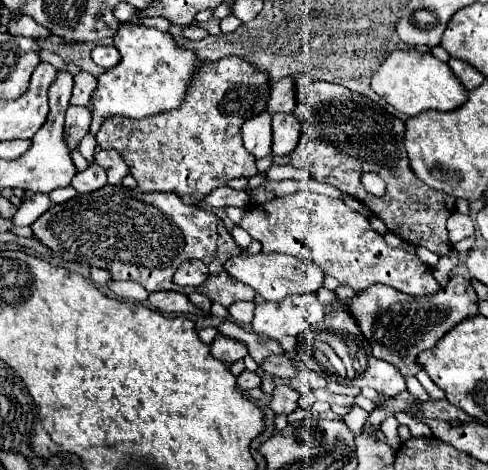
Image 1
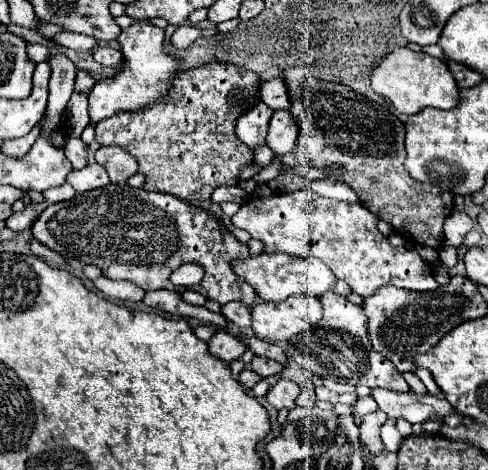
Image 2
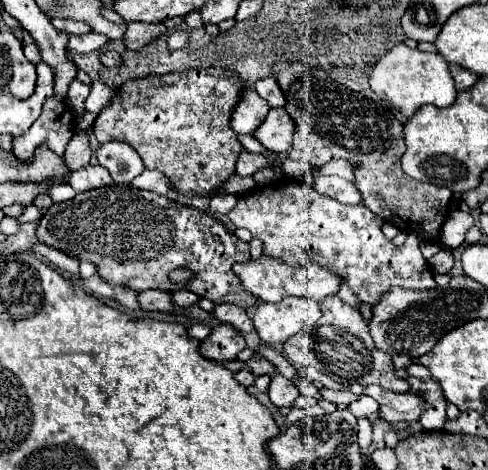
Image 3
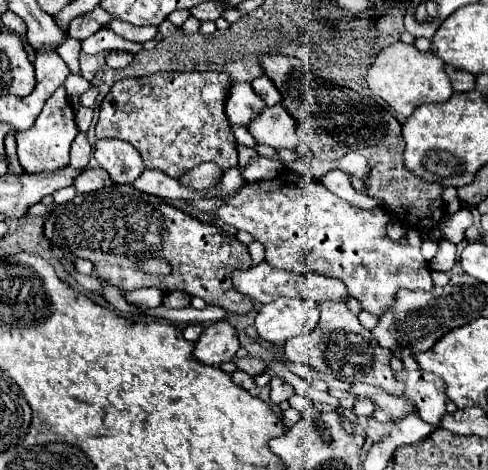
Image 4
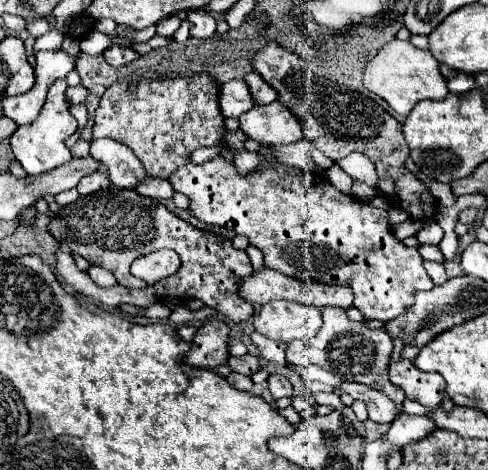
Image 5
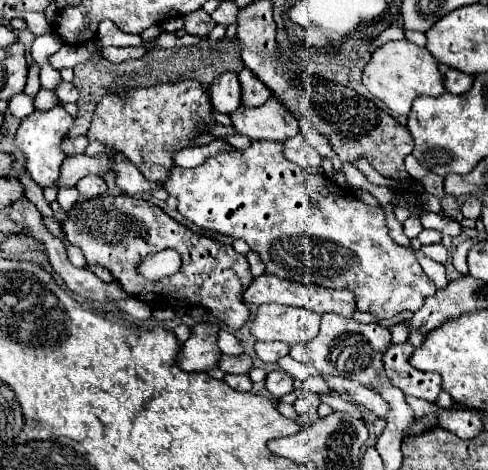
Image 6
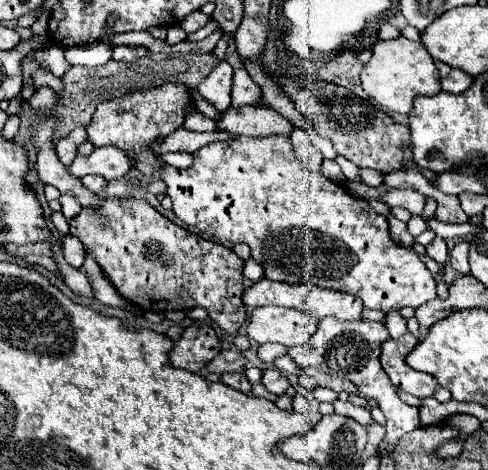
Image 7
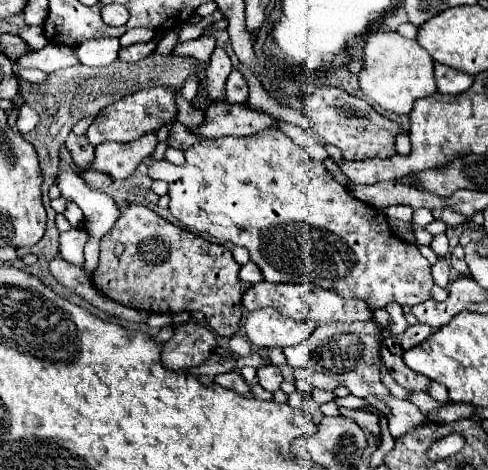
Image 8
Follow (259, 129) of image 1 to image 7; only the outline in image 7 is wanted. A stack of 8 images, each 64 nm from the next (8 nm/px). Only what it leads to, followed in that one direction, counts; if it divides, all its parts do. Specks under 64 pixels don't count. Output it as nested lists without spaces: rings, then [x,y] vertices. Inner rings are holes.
[[[228,34],[220,38],[216,48],[212,50],[216,58],[216,66],[212,72],[198,84],[198,92],[214,104],[216,110],[230,108],[230,86],[232,86],[232,66],[226,62],[226,46],[228,46]]]

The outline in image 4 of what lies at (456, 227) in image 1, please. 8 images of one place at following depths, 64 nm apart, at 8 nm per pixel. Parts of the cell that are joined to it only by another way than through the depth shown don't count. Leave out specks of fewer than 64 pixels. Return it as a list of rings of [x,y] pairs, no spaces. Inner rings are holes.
[[[460,208],[456,214],[450,216],[450,220],[446,222],[446,226],[442,228],[444,232],[444,238],[454,242],[454,244],[460,244],[464,240],[464,230],[472,224],[472,212],[468,208]]]

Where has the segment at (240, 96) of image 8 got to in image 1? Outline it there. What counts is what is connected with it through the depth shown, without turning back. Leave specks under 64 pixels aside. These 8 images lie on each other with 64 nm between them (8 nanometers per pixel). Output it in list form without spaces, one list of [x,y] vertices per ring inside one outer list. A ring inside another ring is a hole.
[[[280,78],[272,82],[270,86],[270,98],[268,98],[268,110],[274,112],[294,112],[294,98],[296,92],[292,92],[292,78]]]

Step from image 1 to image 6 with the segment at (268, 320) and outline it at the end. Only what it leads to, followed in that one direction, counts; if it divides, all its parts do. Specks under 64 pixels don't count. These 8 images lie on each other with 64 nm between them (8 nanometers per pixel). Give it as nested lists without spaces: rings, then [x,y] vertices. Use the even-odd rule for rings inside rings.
[[[264,304],[256,310],[250,324],[250,334],[264,342],[286,342],[290,346],[308,342],[320,330],[320,314],[308,312],[304,308]],[[274,316],[274,322],[272,322]]]

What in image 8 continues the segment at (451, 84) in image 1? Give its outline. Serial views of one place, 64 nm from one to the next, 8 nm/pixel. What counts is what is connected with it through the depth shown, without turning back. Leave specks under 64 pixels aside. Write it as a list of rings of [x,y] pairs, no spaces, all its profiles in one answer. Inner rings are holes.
[[[378,30],[366,36],[364,58],[358,82],[362,92],[380,104],[384,110],[394,114],[410,114],[418,98],[432,96],[436,92],[436,82],[432,76],[432,58],[414,40],[402,38],[392,30]]]

